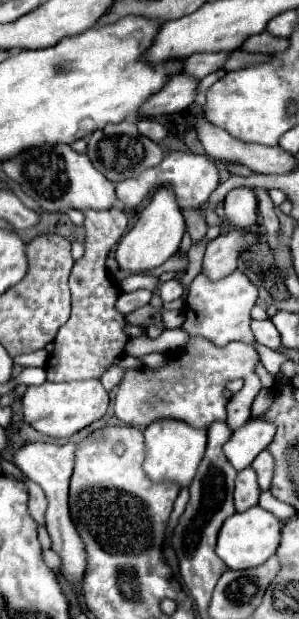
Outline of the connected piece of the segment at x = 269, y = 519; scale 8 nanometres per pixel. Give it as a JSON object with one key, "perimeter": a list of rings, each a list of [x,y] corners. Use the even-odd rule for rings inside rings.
{"perimeter":[[[252,506],[246,512],[236,512],[230,518],[226,518],[224,526],[218,534],[216,554],[224,560],[228,568],[242,570],[242,568],[254,568],[258,564],[264,564],[280,546],[280,530],[282,522],[262,506]]]}

